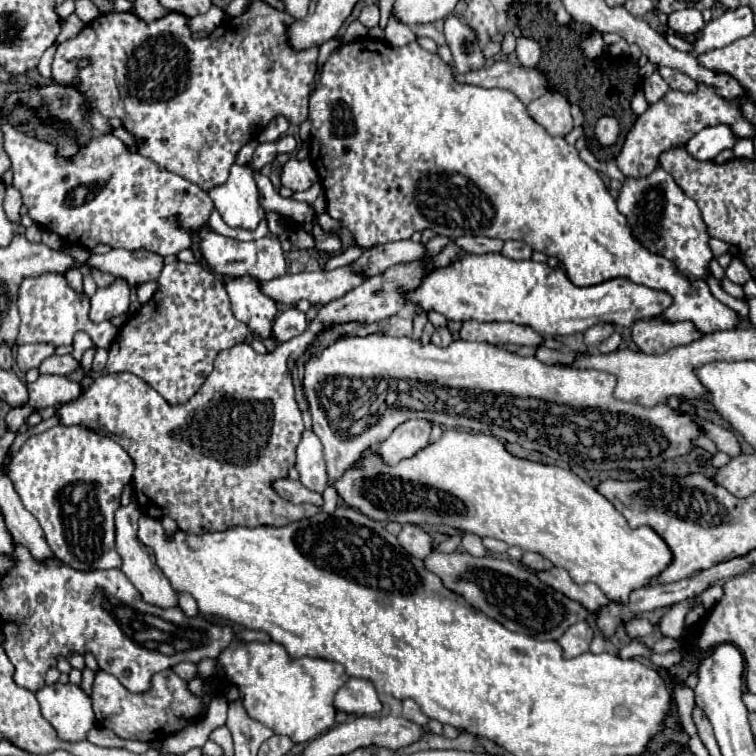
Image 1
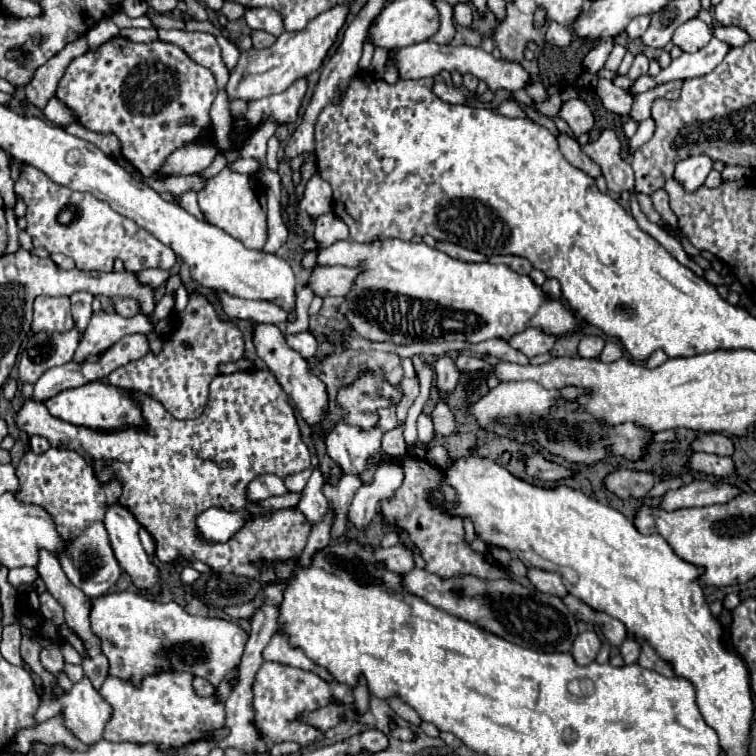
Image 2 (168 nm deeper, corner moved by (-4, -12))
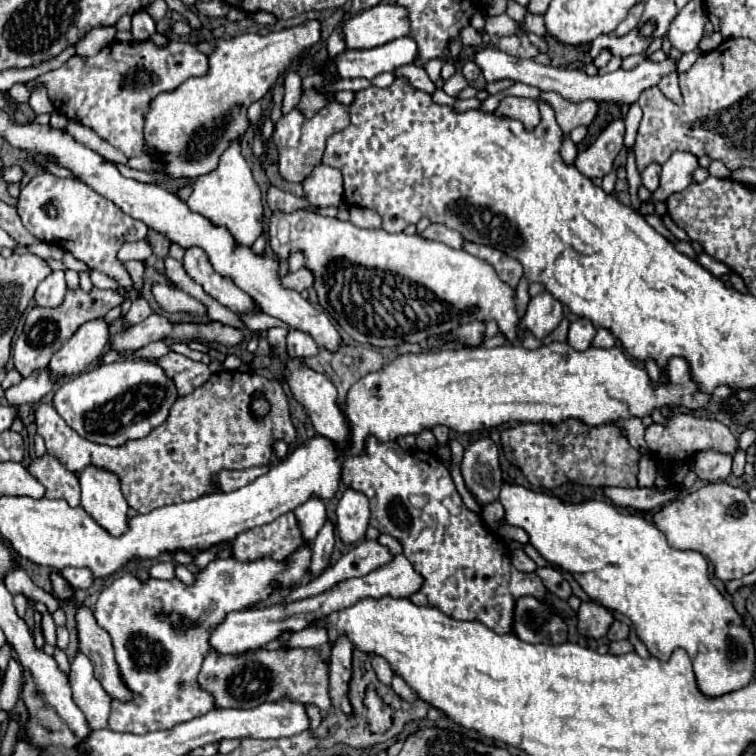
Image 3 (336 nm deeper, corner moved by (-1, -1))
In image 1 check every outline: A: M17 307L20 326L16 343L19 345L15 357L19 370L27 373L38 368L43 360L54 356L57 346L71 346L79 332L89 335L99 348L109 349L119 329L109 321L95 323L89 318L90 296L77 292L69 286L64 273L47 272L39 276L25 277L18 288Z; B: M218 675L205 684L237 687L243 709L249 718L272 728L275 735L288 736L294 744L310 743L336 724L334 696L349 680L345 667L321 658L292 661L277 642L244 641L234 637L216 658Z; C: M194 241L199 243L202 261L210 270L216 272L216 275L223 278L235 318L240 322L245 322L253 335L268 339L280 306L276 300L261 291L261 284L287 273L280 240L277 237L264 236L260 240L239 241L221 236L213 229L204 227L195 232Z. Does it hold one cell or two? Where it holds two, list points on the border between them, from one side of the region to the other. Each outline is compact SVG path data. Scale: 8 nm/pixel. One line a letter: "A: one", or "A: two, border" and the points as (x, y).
A: two, border (19, 345), (27, 342), (42, 342), (52, 343), (56, 346)
B: one
C: two, border (223, 278), (225, 276), (232, 277), (247, 274), (252, 275), (261, 283)

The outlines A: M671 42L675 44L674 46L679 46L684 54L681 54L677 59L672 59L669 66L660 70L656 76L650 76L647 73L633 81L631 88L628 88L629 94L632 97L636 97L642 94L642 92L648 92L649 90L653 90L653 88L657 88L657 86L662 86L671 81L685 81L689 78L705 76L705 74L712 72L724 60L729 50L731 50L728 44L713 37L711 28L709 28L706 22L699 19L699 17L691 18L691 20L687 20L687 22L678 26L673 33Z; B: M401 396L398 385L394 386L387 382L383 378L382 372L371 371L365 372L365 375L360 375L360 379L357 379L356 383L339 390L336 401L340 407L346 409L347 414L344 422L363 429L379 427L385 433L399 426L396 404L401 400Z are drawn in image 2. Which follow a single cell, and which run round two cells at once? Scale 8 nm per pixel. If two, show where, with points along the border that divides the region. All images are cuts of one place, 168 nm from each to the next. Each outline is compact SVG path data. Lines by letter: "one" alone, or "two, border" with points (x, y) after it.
A: two, border (713, 38), (699, 49), (684, 53)
B: two, border (395, 404), (393, 402), (382, 405), (376, 411), (376, 426)

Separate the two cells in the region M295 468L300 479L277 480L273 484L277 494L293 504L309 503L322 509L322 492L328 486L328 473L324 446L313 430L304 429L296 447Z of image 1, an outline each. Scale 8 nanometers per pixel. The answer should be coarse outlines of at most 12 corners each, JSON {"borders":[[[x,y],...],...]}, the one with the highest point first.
{"borders":[[[304,429],[296,447],[300,481],[314,492],[328,486],[324,446]],[[300,479],[273,484],[279,496],[293,504],[314,504],[320,510],[322,493],[309,490]]]}

